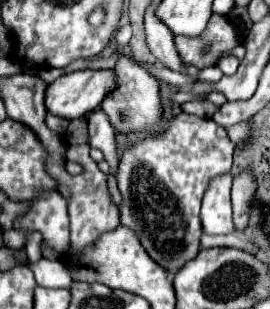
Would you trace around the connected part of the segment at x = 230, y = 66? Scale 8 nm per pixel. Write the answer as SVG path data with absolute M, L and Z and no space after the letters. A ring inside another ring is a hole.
M222 56L218 60L218 68L228 76L232 76L238 70L238 64L240 64L240 60L236 56Z

